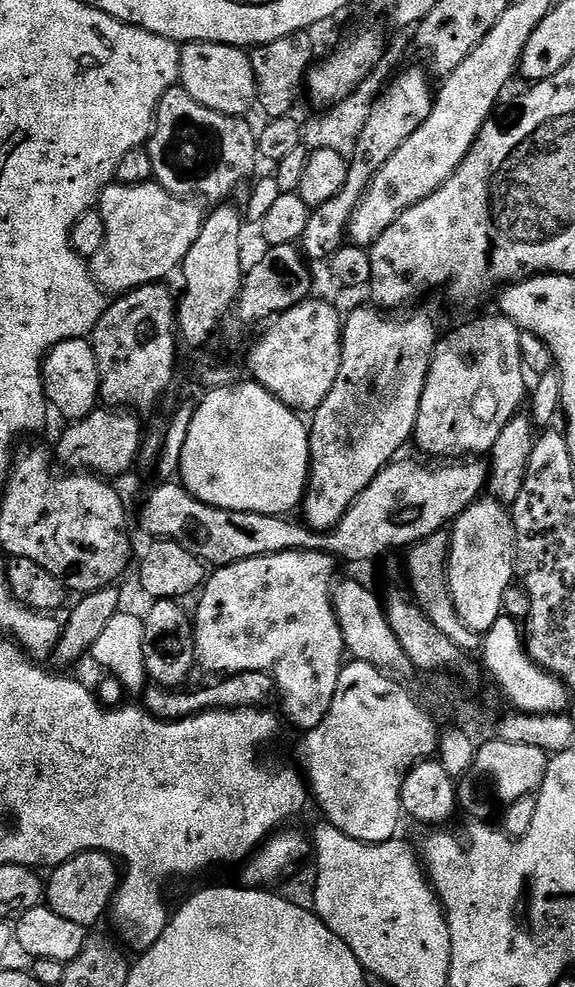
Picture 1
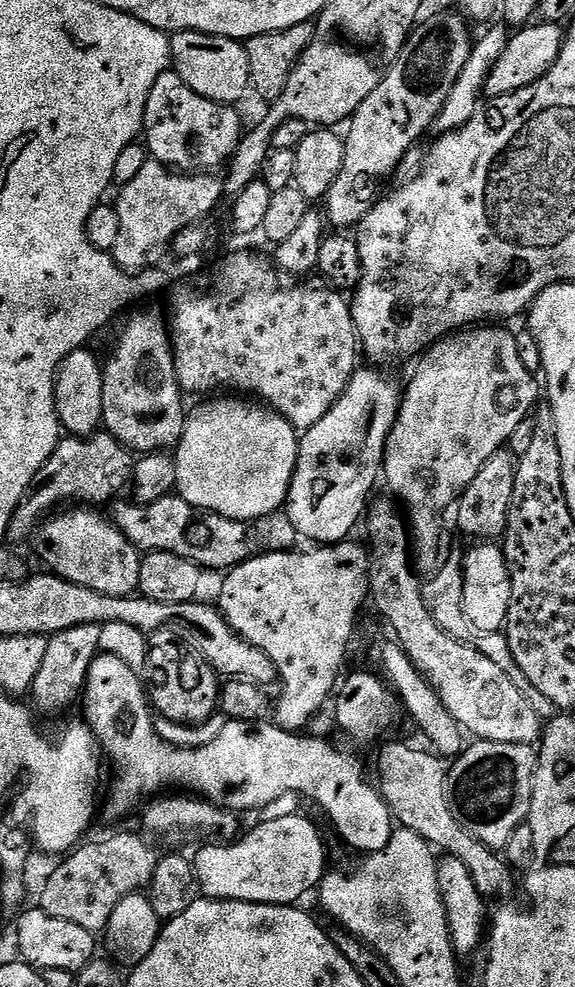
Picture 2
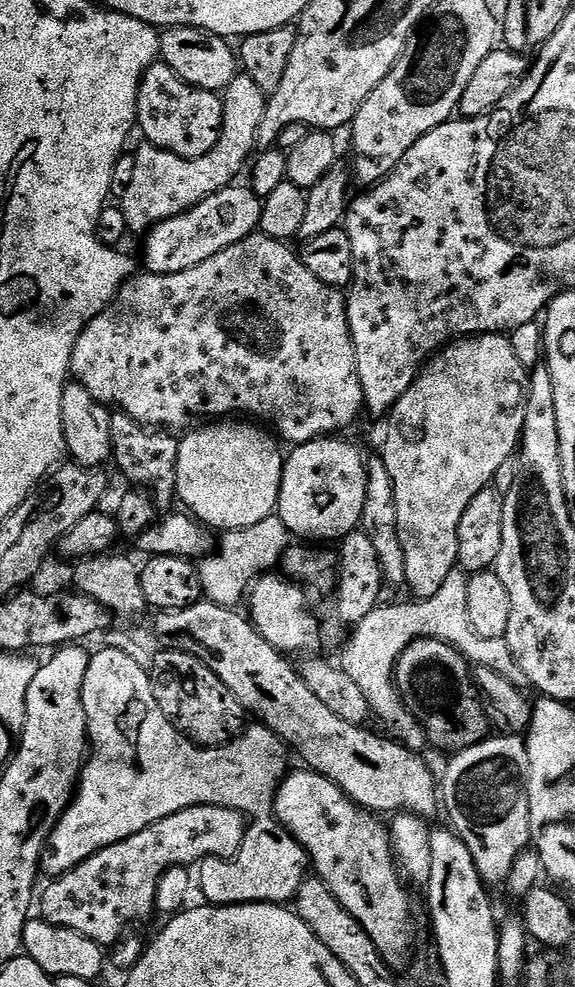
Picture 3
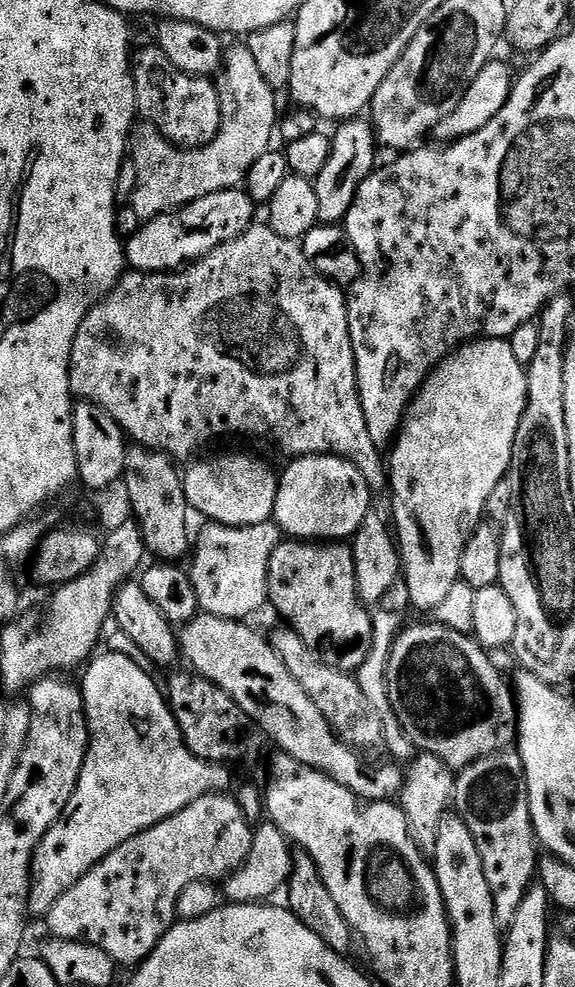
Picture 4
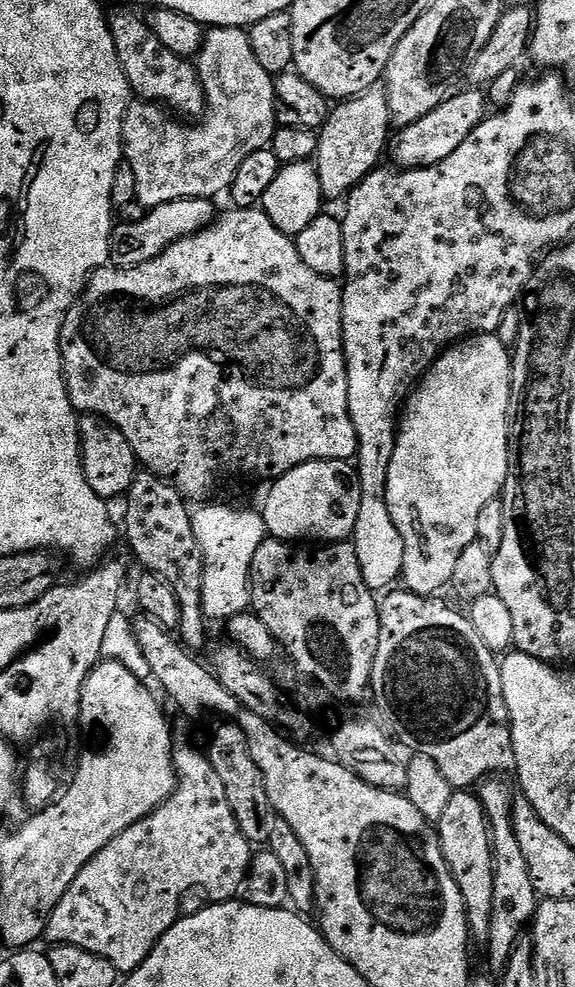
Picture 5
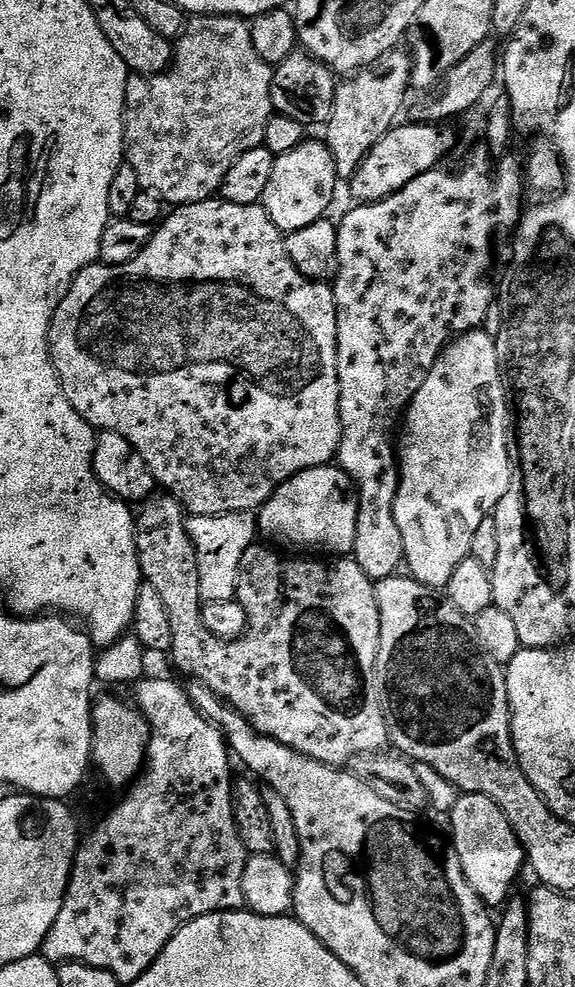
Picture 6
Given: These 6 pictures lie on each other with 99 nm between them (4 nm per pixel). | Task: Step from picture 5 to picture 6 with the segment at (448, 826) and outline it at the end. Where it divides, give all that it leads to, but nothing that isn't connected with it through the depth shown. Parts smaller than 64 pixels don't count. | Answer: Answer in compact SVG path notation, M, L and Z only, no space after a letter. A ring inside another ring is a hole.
M469 792L461 795L450 810L451 816L452 836L450 835L450 843L456 849L458 862L462 866L462 874L466 878L466 882L470 882L474 894L478 894L478 898L488 905L489 909L499 909L507 904L513 895L512 883L519 878L520 871L525 871L526 857L523 846L518 842L510 822L506 818L506 814L498 806L498 802L494 802L486 794Z

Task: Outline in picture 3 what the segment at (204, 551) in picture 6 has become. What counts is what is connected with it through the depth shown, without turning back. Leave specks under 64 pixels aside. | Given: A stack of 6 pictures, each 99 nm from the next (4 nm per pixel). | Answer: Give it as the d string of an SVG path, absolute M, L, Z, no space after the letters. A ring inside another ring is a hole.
M273 514L262 518L262 522L254 522L254 526L225 531L221 536L224 537L218 540L218 547L199 561L200 590L209 604L236 608L239 600L241 603L249 595L257 579L279 565L290 546L290 533L279 515Z

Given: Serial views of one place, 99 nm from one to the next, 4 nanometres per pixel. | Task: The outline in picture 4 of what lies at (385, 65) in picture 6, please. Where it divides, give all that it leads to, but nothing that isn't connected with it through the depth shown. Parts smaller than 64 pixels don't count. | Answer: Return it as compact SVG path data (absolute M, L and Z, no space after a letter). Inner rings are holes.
M353 118L343 121L336 133L331 133L332 149L326 158L326 166L322 166L322 174L315 178L316 193L318 194L318 221L322 224L339 225L344 215L358 194L358 186L377 167L376 148L378 141L372 125L367 119Z

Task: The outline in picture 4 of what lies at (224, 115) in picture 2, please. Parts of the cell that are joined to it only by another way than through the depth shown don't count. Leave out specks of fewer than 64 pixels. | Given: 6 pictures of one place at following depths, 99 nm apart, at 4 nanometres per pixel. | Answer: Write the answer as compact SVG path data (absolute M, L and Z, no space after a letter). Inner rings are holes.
M137 47L132 56L132 81L139 119L157 128L180 148L204 147L220 129L220 99L215 83L209 77L191 76L178 70L160 47L151 47Z

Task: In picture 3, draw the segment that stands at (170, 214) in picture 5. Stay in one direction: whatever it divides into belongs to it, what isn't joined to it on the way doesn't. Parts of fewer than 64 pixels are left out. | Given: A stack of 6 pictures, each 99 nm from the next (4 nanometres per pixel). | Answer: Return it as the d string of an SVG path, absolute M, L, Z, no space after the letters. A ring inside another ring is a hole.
M235 184L215 192L191 210L162 220L145 235L144 262L151 275L168 275L192 269L200 262L220 253L226 246L253 235L259 227L263 199L249 185Z

